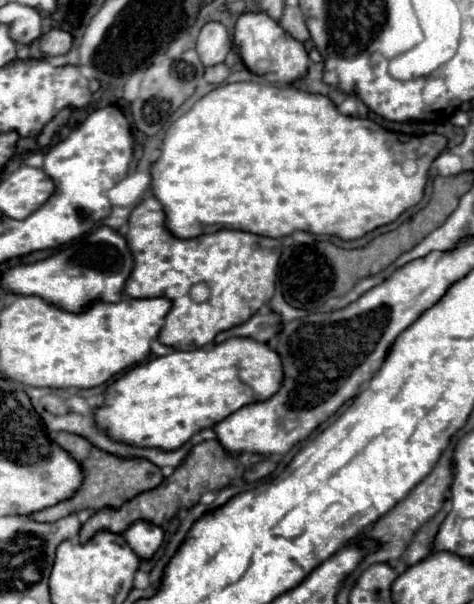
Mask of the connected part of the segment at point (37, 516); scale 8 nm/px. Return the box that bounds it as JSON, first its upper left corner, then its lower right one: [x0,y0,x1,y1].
[28,432,162,522]

